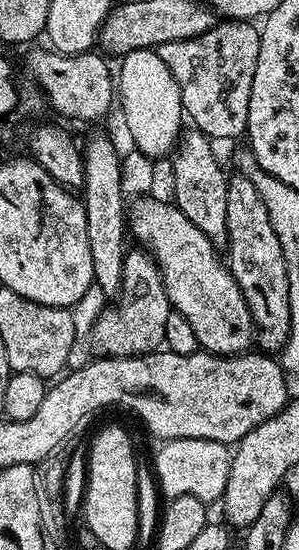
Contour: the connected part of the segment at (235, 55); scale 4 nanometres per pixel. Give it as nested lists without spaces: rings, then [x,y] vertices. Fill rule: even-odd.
[[[219,21],[205,33],[192,39],[166,43],[157,48],[161,61],[169,65],[169,73],[181,89],[181,101],[194,130],[212,141],[246,136],[249,121],[249,93],[253,93],[253,69],[257,69],[259,56],[259,27],[251,21]]]

